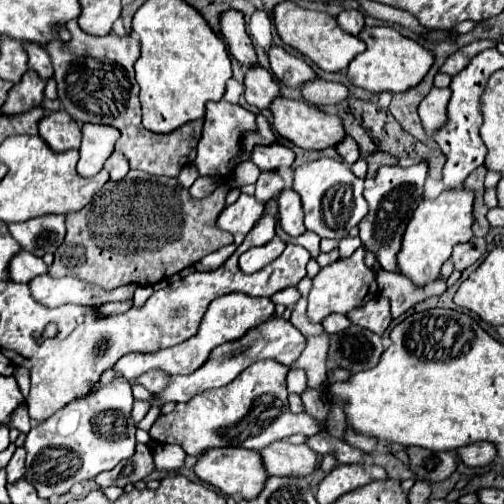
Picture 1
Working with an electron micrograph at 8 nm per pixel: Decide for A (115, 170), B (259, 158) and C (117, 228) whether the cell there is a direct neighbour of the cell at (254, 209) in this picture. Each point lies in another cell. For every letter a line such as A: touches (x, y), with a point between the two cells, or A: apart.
A: apart
B: apart
C: touches (222, 228)

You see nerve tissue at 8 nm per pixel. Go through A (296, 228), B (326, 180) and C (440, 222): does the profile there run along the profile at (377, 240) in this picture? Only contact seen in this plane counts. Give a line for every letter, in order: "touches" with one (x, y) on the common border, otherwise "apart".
A: apart
B: touches (366, 205)
C: touches (402, 238)

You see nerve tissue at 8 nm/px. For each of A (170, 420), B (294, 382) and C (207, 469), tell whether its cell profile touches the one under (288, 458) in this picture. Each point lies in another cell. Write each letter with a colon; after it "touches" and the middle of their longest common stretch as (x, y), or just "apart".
A: touches (272, 442)
B: apart
C: touches (262, 464)

